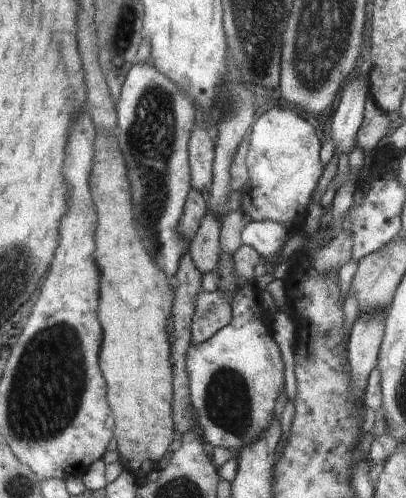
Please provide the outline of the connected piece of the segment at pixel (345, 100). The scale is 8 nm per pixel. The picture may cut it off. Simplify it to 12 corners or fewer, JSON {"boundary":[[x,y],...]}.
{"boundary":[[369,77],[343,90],[330,127],[336,151],[356,148]]}

